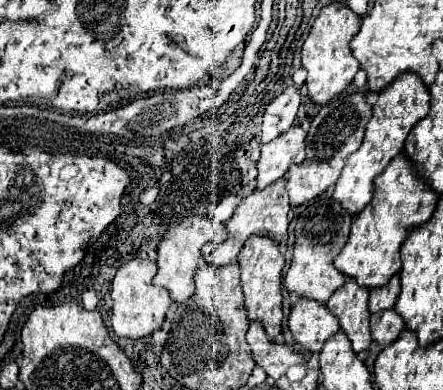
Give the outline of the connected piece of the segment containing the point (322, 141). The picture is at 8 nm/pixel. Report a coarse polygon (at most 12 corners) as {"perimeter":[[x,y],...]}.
{"perimeter":[[343,91],[307,133],[307,159],[291,165],[291,205],[335,185],[361,147],[371,105]]}

